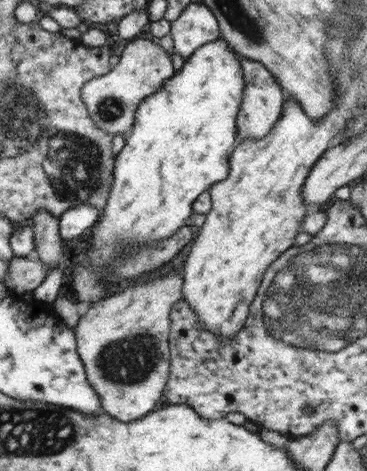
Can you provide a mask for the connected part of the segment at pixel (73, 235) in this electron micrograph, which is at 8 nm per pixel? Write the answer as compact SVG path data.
M80 203L79 206L69 207L65 213L59 216L58 234L62 245L64 241L74 242L98 221L96 210L88 203Z

